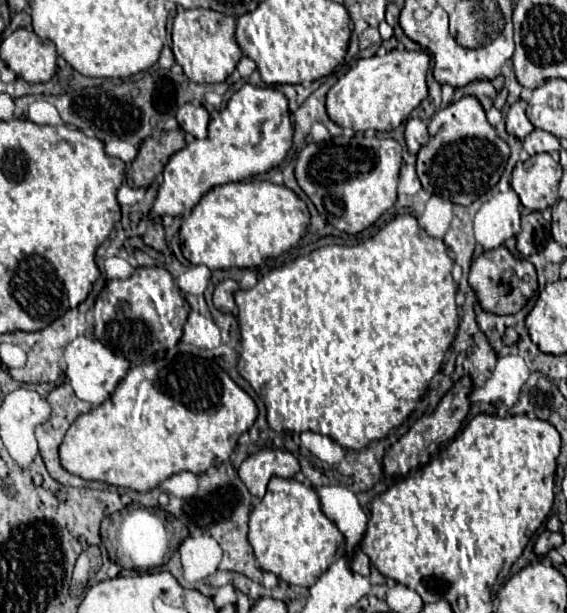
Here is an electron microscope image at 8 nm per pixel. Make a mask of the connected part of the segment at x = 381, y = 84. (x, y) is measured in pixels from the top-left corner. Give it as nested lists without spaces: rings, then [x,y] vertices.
[[[390,50],[384,56],[362,58],[352,66],[326,96],[326,112],[340,128],[390,132],[398,128],[406,116],[426,98],[426,72],[430,56],[426,52]]]

